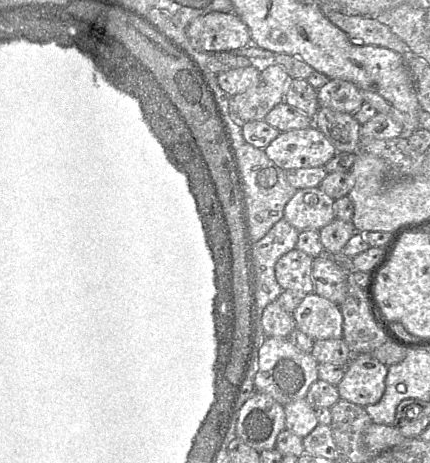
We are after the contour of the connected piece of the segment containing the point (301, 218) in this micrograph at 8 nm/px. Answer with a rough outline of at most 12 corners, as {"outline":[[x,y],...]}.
{"outline":[[319,187],[297,189],[283,218],[300,232],[335,219],[334,201]]}

